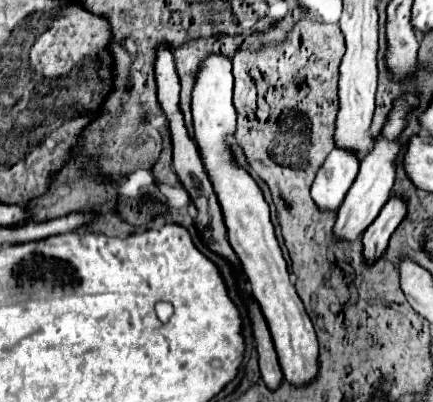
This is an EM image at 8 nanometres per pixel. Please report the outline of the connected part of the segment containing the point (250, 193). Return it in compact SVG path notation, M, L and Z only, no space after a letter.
M209 54L197 68L195 86L191 92L191 112L195 126L195 140L203 154L203 164L209 172L209 178L215 184L215 194L219 198L227 238L231 248L235 250L241 268L251 284L253 298L259 302L261 312L267 320L281 370L291 384L307 384L317 376L317 336L313 324L299 300L287 272L287 262L281 256L279 240L275 238L273 224L269 218L269 206L263 200L263 192L257 182L245 172L245 168L237 166L229 146L225 142L227 134L235 132L235 108L231 104L231 58L223 54Z

